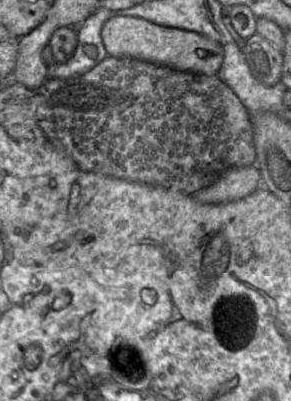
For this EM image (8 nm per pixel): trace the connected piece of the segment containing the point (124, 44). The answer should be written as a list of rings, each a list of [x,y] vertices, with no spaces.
[[[115,16],[108,19],[102,26],[101,38],[109,56],[135,58],[208,76],[218,74],[224,59],[224,49],[215,40],[193,31],[159,25],[139,17]]]

